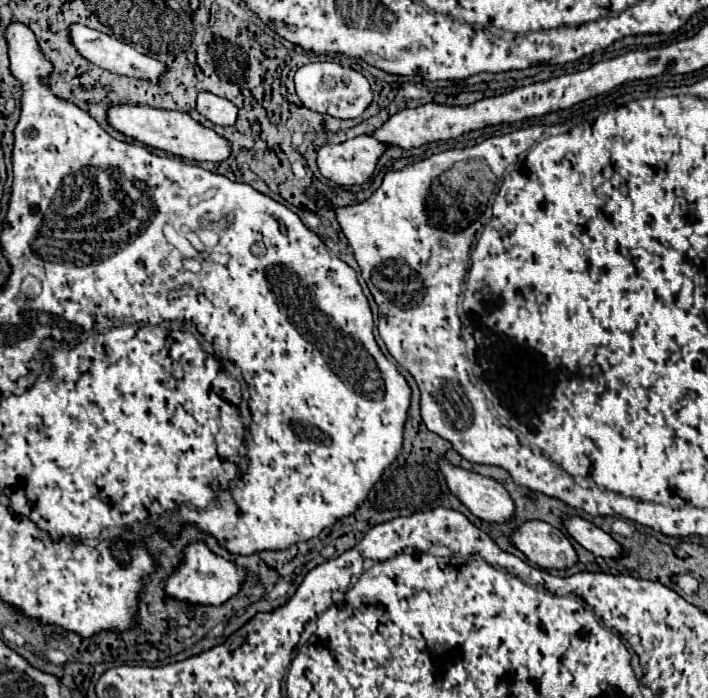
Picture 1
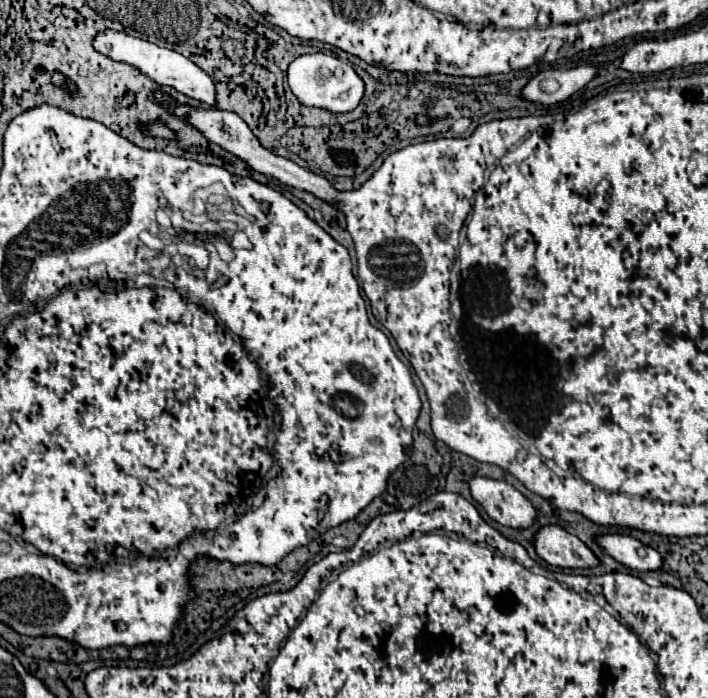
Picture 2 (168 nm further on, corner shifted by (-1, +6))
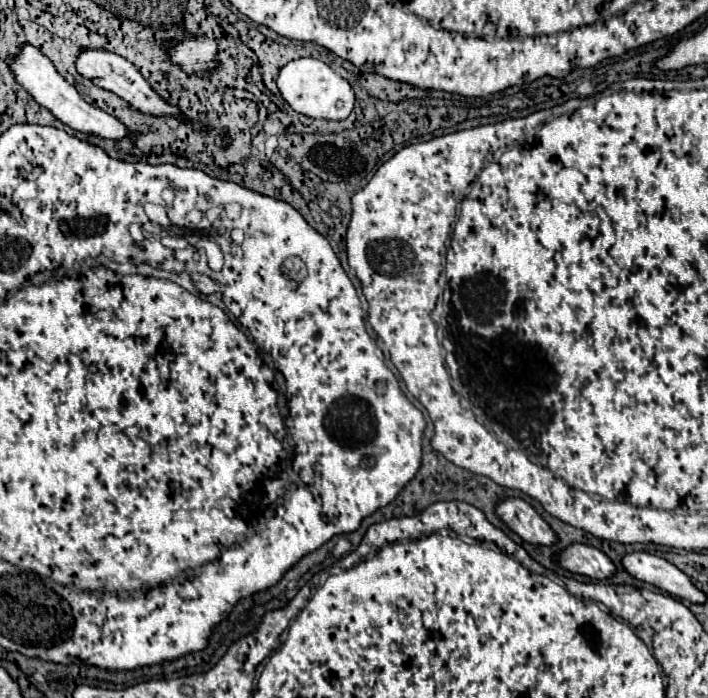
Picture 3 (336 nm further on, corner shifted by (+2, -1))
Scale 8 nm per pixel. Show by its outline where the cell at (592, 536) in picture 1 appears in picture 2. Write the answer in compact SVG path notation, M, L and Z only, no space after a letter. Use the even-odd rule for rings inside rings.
M598 534L596 542L608 556L638 572L658 570L662 564L662 556L654 548L644 546L640 540L626 534Z

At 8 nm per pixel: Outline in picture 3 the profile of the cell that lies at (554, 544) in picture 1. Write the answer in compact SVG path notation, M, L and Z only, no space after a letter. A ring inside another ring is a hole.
M573 543L565 551L561 551L559 563L561 563L561 567L569 569L571 573L587 575L587 577L599 579L599 581L609 579L617 571L615 563L603 551L583 545L583 543Z

